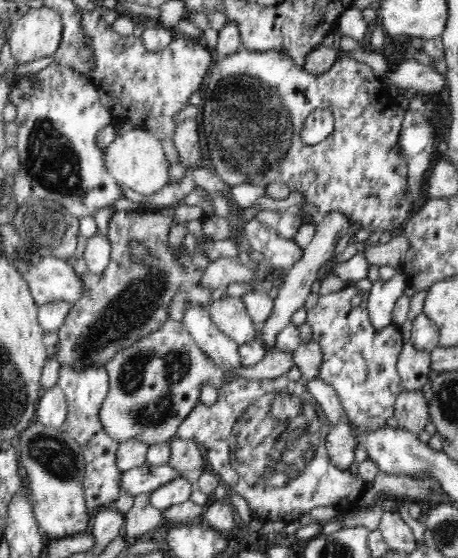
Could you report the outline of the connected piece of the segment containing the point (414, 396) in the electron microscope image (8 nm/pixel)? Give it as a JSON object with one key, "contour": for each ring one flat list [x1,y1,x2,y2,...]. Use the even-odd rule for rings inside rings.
{"contour":[[421,390,402,391,394,405,394,418,398,420,398,427,418,435,431,420,428,407,428,400]]}

